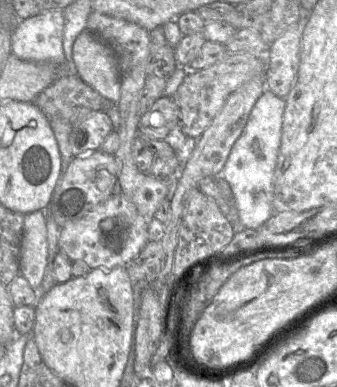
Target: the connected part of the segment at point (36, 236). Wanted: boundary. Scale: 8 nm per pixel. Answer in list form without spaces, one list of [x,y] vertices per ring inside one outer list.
[[[42,210],[25,214],[20,255],[19,274],[37,290],[41,286],[48,263],[47,226]]]

